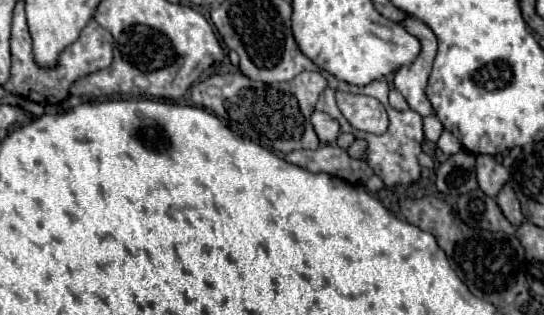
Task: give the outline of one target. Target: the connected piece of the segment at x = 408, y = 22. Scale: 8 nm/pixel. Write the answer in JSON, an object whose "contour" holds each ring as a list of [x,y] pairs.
{"contour":[[[407,16],[399,24],[407,32],[419,38],[421,52],[411,64],[405,64],[395,72],[395,88],[405,96],[411,110],[415,110],[421,116],[431,116],[433,108],[425,96],[425,86],[427,86],[427,78],[437,54],[437,38],[427,24],[423,24],[421,20],[413,16]]]}

